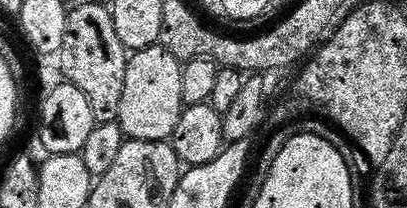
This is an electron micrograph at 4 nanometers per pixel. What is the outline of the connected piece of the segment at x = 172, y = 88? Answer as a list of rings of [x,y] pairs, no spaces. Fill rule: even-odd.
[[[160,44],[136,51],[127,64],[127,80],[123,80],[123,105],[117,117],[126,139],[169,142],[185,107],[182,62]]]

